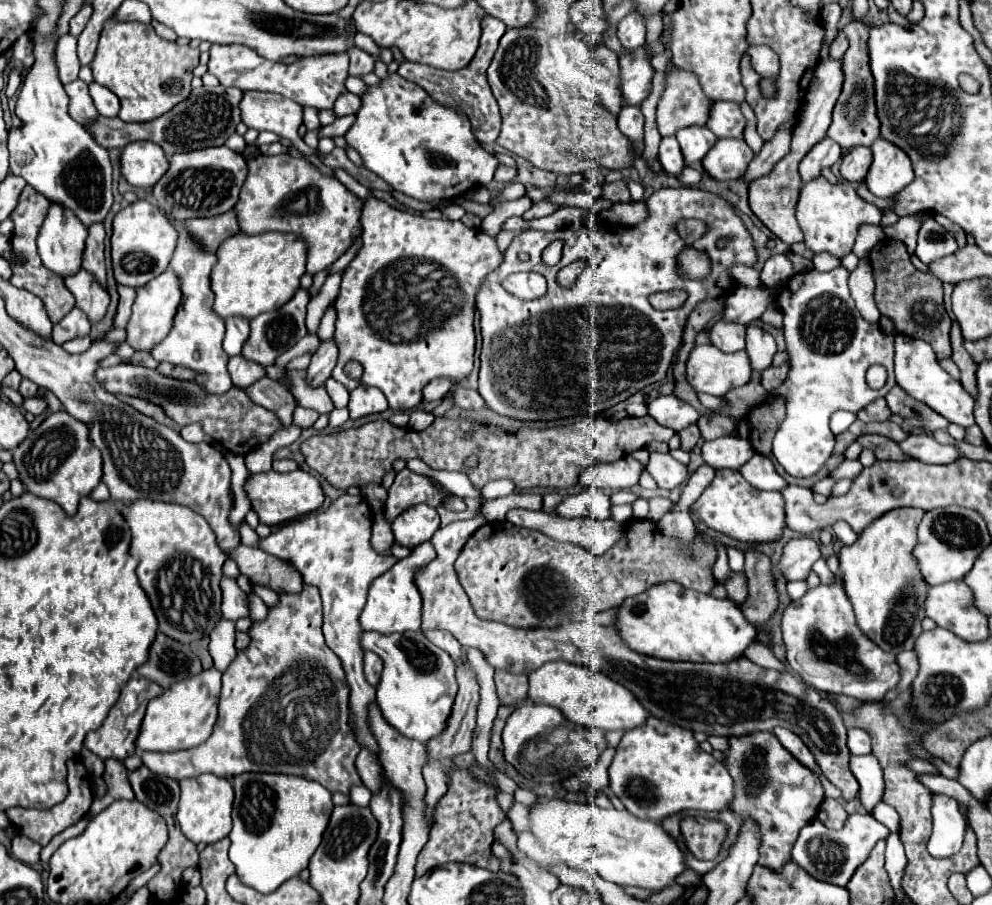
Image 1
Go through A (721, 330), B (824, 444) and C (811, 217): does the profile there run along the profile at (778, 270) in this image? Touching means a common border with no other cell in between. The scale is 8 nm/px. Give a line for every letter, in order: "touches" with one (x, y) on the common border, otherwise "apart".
A: apart
B: touches (788, 281)
C: apart

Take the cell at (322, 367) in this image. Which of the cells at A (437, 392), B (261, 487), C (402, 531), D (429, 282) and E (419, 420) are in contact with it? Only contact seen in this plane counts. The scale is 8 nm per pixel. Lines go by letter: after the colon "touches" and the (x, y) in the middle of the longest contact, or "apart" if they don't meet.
A: apart
B: apart
C: apart
D: touches (337, 357)
E: apart

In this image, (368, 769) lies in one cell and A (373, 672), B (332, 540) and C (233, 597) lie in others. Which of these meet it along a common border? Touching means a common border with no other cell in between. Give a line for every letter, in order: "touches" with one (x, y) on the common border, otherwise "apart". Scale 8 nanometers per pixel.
A: apart
B: touches (368, 750)
C: apart

